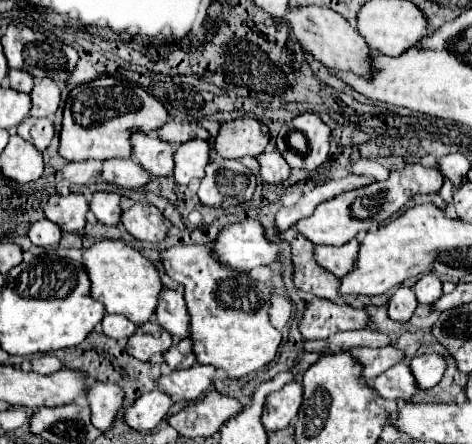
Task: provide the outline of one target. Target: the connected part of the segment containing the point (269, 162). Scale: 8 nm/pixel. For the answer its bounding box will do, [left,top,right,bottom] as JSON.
[258,151,290,183]

